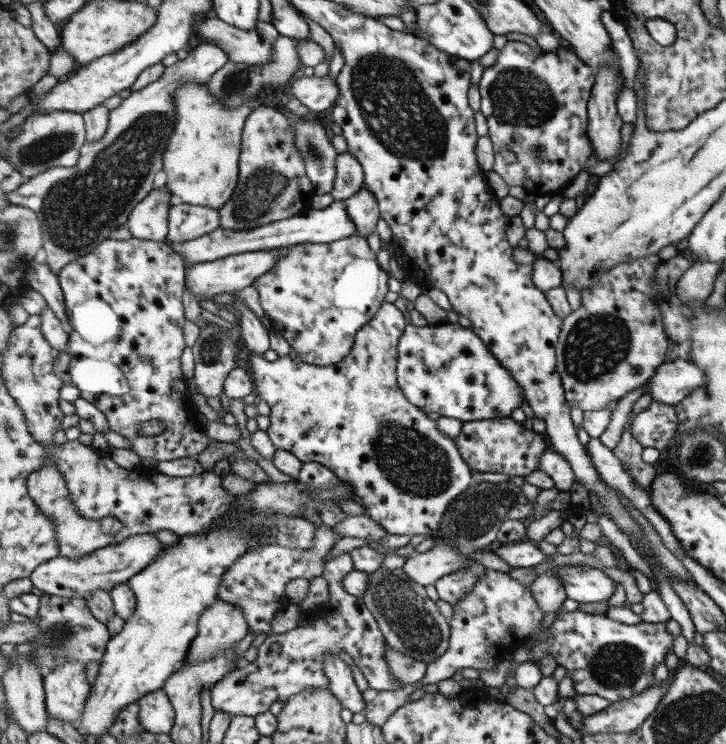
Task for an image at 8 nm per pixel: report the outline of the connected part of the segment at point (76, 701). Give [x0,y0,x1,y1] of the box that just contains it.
[44,661,92,724]

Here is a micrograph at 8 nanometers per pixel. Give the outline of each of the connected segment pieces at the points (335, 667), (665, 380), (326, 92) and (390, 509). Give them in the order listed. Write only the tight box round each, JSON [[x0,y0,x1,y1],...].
[[325,654,366,713],[645,358,706,405],[288,76,339,114],[246,303,473,536]]

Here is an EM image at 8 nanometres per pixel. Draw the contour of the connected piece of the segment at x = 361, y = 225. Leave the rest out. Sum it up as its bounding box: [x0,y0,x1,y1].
[345,184,381,237]

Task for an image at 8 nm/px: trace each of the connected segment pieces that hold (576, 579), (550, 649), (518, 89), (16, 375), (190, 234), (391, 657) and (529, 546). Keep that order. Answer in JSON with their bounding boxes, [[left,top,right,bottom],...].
[[555,566,617,603],[533,609,676,703],[479,41,596,196],[3,315,65,446],[167,202,220,243],[386,645,428,688],[493,542,547,568]]

